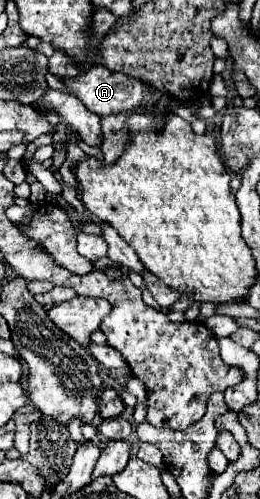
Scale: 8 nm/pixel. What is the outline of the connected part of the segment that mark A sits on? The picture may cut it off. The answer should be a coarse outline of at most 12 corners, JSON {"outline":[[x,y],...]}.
{"outline":[[92,66],[64,84],[98,116],[130,112],[144,82]]}

